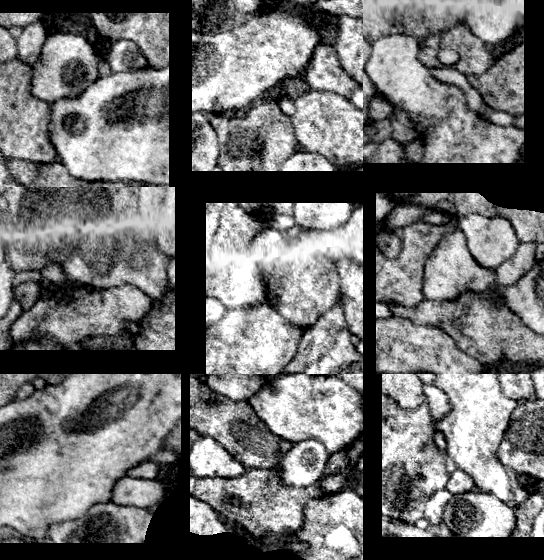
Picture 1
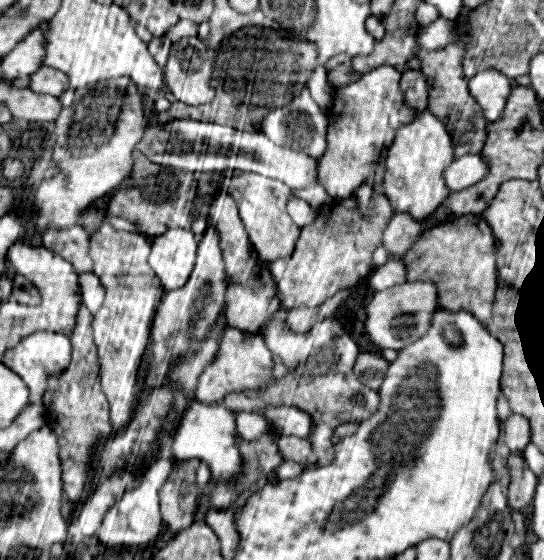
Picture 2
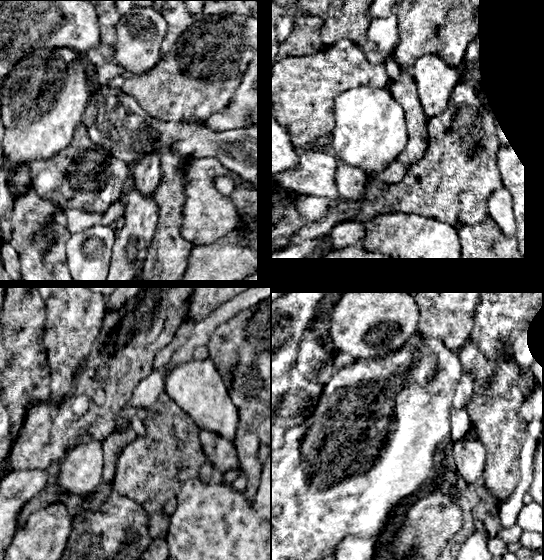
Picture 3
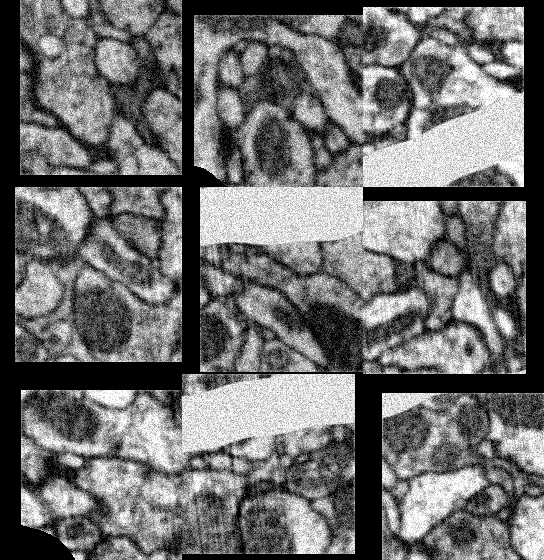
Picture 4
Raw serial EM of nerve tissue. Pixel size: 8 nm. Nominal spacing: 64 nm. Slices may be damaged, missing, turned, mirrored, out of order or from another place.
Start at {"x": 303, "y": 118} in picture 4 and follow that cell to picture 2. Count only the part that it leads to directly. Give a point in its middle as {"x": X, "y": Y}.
{"x": 14, "y": 170}

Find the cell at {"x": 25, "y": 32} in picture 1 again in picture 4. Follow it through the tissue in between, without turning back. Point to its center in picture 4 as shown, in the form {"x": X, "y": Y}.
{"x": 503, "y": 281}

